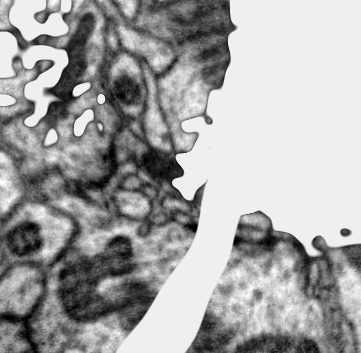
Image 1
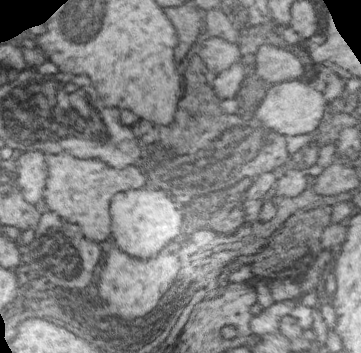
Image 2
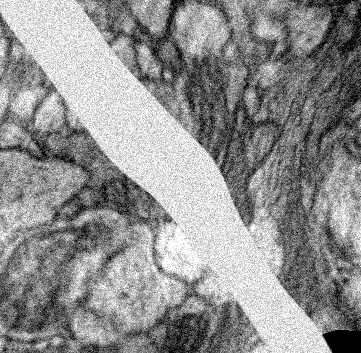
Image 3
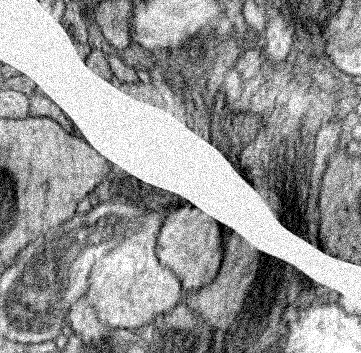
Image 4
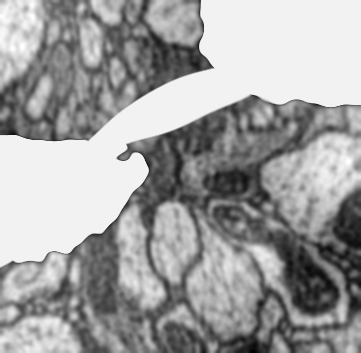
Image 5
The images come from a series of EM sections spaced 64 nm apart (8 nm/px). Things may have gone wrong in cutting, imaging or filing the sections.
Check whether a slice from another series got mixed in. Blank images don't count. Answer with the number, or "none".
1

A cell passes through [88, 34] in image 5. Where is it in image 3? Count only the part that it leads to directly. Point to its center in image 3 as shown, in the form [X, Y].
[313, 22]

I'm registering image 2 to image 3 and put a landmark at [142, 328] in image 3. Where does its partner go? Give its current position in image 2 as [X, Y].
[49, 206]

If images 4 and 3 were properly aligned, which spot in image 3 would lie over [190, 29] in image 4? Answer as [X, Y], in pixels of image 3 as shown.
[208, 43]

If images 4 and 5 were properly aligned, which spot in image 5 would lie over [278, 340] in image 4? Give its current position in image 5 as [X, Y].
[83, 337]

